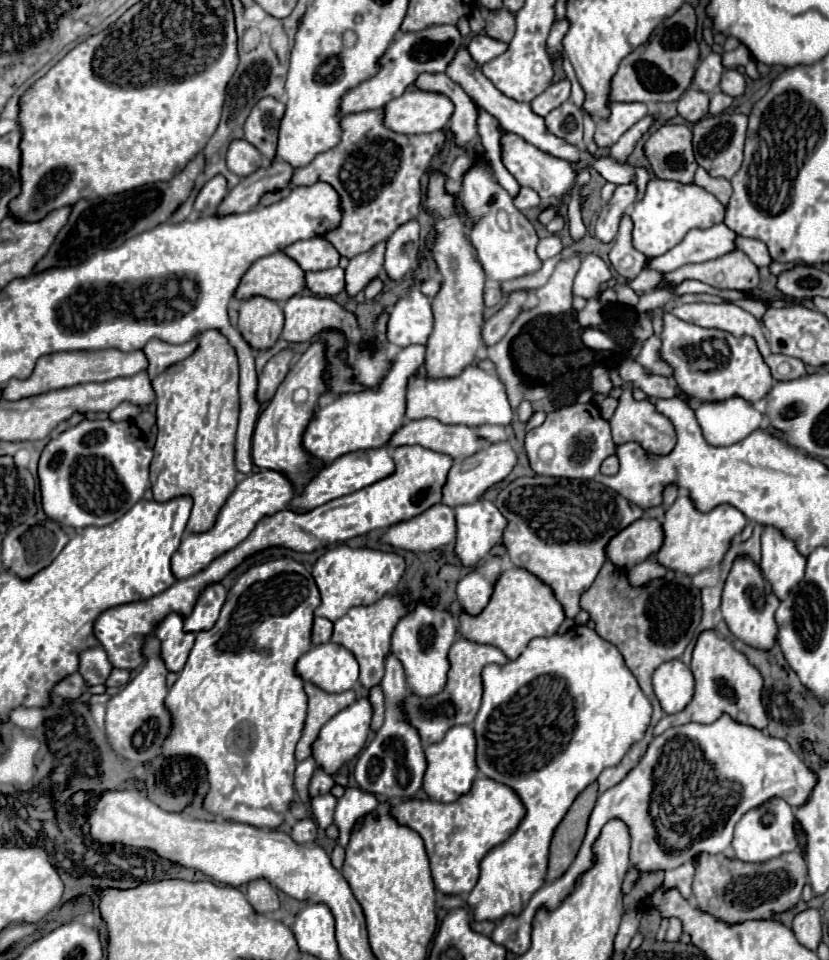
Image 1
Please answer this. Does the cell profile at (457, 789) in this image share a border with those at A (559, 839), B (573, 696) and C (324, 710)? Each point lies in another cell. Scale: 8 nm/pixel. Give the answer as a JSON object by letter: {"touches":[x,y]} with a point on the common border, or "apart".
{"A":"apart","B":{"touches":[476,749]},"C":"apart"}

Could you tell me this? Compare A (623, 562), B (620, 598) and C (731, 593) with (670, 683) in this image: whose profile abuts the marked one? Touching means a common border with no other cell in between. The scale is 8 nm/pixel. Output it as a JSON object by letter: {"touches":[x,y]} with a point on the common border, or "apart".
{"A":"apart","B":{"touches":[657,668]},"C":"apart"}

